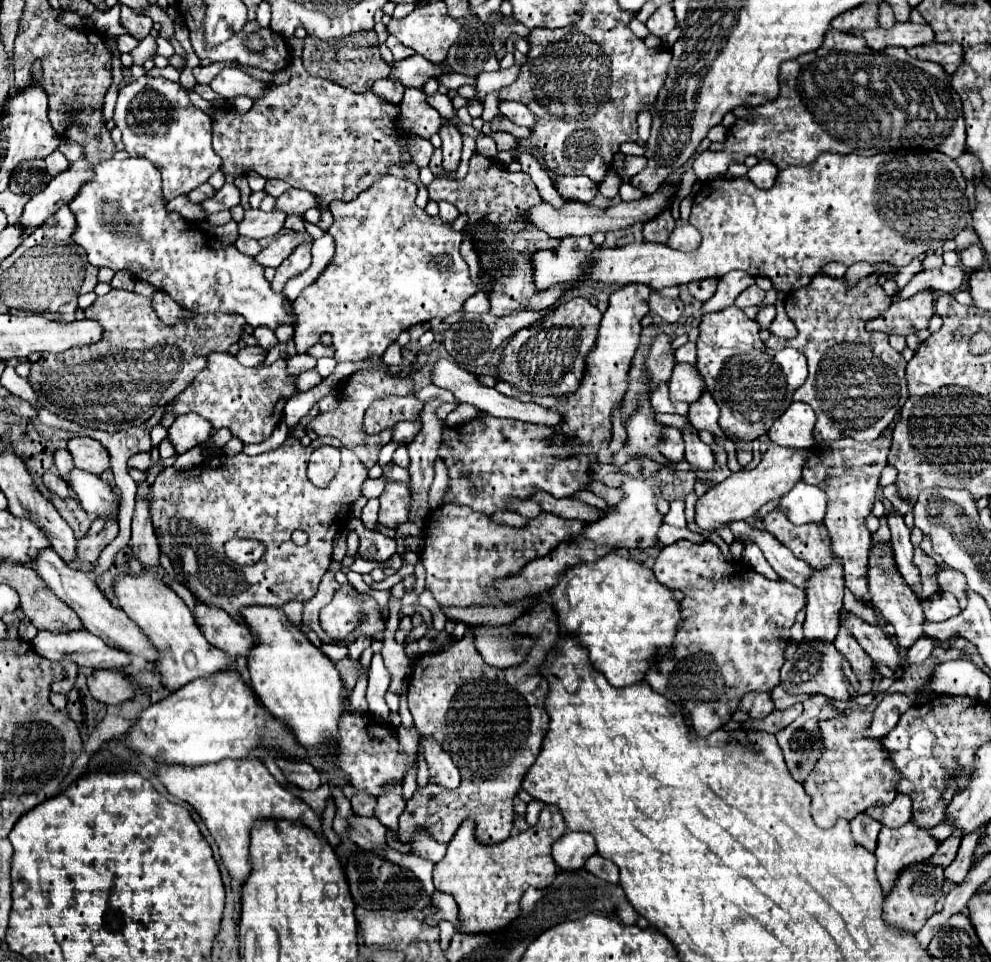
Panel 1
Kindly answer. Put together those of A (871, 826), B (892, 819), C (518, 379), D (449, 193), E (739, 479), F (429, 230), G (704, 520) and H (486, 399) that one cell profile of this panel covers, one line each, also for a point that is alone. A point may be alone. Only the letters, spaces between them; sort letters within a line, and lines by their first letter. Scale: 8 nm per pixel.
A
B
C
D
E G
F
H

